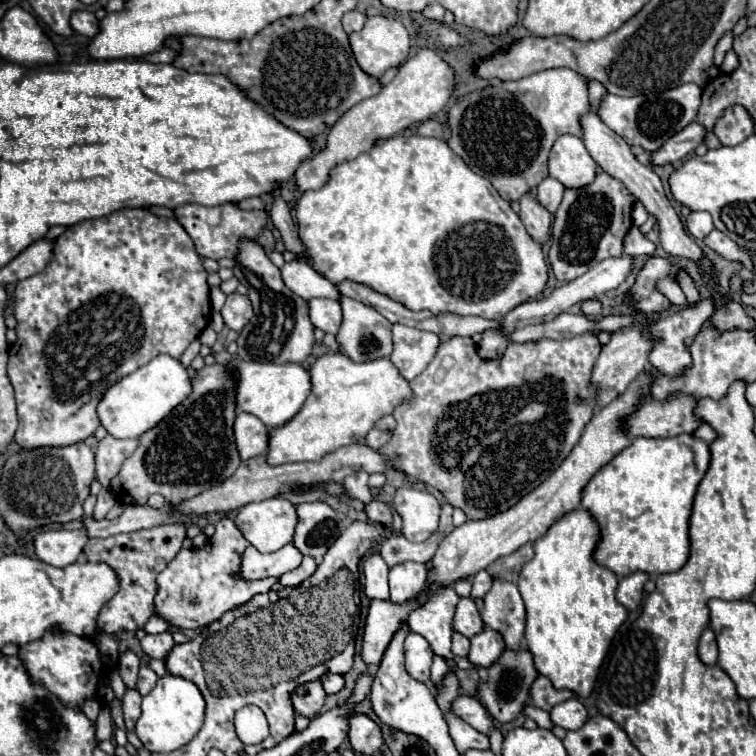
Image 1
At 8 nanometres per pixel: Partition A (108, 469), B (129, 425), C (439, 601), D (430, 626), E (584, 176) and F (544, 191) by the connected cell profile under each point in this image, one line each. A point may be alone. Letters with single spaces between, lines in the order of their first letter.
A
B
C D
E
F

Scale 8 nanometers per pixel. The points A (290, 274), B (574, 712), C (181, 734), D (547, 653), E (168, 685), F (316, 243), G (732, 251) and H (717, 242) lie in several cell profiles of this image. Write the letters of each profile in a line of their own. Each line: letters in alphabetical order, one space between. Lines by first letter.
A
B
C E
D
F
G H

